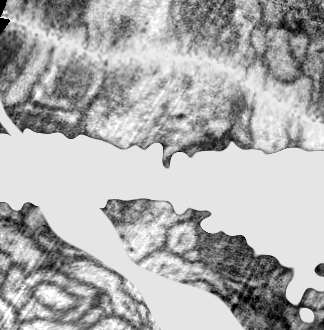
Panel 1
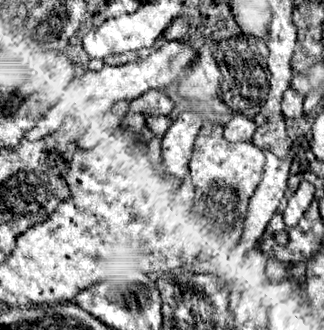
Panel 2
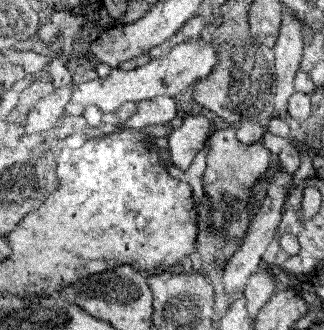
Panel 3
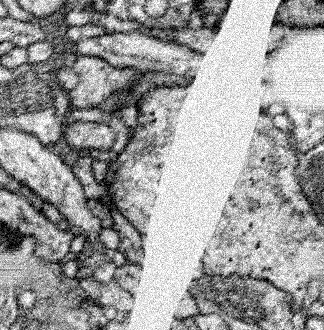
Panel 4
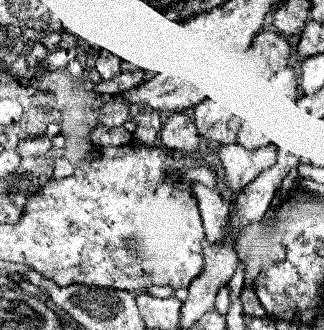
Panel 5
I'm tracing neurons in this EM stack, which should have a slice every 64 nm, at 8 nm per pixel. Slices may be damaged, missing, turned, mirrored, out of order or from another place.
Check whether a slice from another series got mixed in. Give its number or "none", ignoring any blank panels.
none

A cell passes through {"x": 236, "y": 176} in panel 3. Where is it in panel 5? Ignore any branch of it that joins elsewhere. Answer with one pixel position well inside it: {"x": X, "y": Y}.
{"x": 242, "y": 168}

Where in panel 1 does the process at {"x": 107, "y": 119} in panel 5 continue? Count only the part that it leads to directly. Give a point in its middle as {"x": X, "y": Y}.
{"x": 240, "y": 130}

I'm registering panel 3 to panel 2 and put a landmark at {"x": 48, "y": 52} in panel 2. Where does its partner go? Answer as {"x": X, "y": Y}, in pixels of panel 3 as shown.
{"x": 58, "y": 55}

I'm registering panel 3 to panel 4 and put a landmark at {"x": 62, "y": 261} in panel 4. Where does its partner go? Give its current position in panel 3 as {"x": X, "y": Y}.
{"x": 93, "y": 51}

